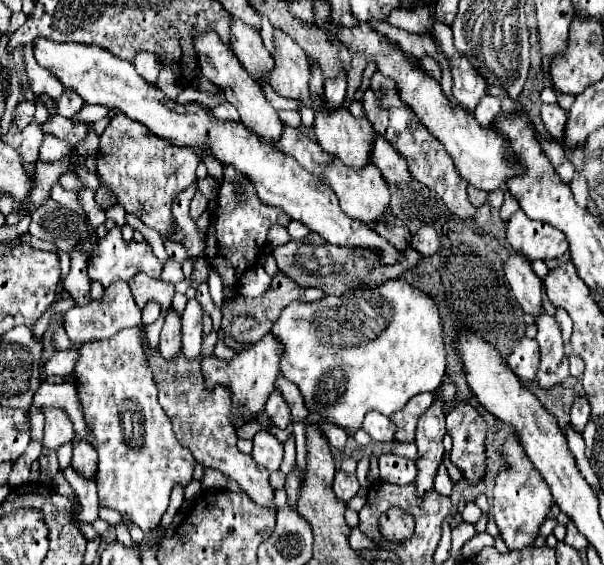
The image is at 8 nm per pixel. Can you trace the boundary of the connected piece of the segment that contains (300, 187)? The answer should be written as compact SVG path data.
M39 38L33 44L35 60L39 66L55 74L65 88L73 88L87 104L103 104L111 110L119 110L135 122L145 124L159 138L179 148L191 148L199 158L213 158L223 166L233 166L237 172L245 174L263 204L283 208L291 218L301 220L309 230L321 234L325 240L337 246L359 246L381 250L381 260L393 264L399 258L399 250L377 236L369 224L349 218L337 202L337 196L329 186L325 186L317 176L303 170L303 166L289 154L277 150L265 138L257 136L253 130L245 128L243 122L219 120L211 116L201 104L179 104L167 98L157 86L145 82L129 60L121 60L99 46L85 44L59 44Z

